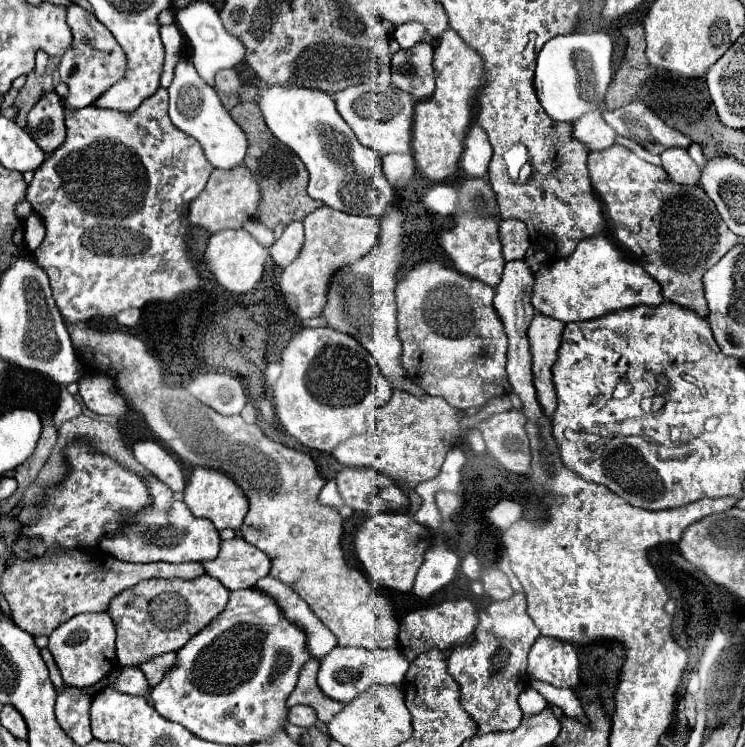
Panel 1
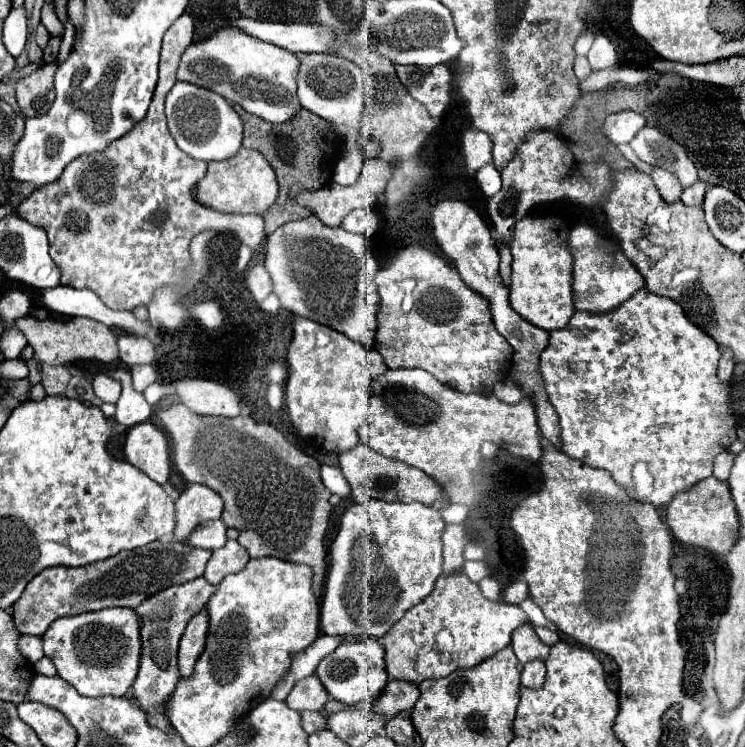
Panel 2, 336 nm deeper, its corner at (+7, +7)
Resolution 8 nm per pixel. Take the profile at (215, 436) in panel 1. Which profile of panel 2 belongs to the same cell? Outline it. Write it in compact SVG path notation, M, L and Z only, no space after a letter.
M182 403L156 413L158 425L172 441L172 463L188 483L200 483L216 491L224 501L222 521L240 531L238 543L246 547L250 557L278 557L284 561L310 565L314 571L314 593L322 595L326 575L326 549L324 537L328 531L332 505L328 503L330 491L320 479L320 465L314 457L302 453L270 423L258 423L252 417L192 417L192 411Z

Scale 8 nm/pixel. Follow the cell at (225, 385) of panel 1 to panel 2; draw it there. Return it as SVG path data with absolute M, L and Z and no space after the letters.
M184 379L176 385L180 401L200 417L236 417L240 399L228 387L210 379Z

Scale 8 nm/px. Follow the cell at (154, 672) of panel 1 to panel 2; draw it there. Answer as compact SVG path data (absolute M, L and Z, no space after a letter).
M202 609L188 621L188 627L180 639L178 665L180 665L182 677L192 675L194 663L198 661L198 657L202 655L202 649L206 645L206 637L208 637L208 611Z

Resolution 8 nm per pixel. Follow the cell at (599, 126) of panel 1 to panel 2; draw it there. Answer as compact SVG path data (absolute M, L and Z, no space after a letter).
M620 111L620 113L608 115L604 121L604 131L614 145L630 143L638 135L638 129L644 129L644 127L646 127L646 119L634 111Z

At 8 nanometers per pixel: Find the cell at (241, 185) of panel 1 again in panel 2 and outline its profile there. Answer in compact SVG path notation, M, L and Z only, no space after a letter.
M242 147L232 159L220 163L208 163L208 171L196 185L196 199L200 205L222 213L238 215L264 215L278 197L278 183L274 169L268 165L262 153Z

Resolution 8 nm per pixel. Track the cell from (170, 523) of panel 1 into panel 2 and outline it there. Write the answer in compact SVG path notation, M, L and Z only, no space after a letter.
M222 519L216 521L208 521L202 523L190 537L188 537L188 545L192 547L202 547L202 549L220 549L226 543L226 523Z

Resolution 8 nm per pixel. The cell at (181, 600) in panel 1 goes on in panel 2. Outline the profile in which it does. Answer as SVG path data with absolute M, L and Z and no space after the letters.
M204 577L192 579L190 583L184 585L174 585L168 587L150 599L146 599L142 605L138 605L134 611L138 613L142 621L142 661L140 661L140 671L138 677L132 685L130 697L136 701L140 709L144 709L148 725L162 729L162 731L172 731L172 723L166 717L166 703L172 697L178 681L182 679L178 673L178 641L190 621L192 615L204 609L208 599L214 595L216 587L210 585Z

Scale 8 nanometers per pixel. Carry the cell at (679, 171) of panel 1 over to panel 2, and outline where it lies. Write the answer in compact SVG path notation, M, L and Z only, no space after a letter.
M656 167L650 177L652 177L652 181L654 181L654 185L656 185L656 189L658 189L658 193L660 193L660 197L662 197L664 201L676 203L676 201L680 199L682 187L680 187L678 179L676 179L672 173Z

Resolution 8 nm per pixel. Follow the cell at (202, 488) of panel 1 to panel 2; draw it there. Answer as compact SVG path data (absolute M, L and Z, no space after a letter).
M188 485L188 489L174 503L176 507L176 529L174 541L186 541L190 533L202 523L210 519L220 519L222 515L222 499L210 487L204 485Z

